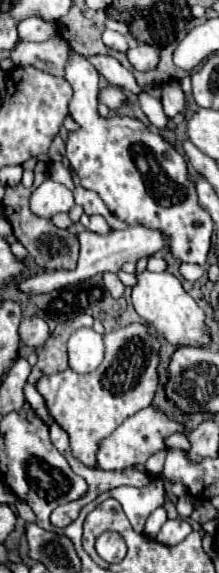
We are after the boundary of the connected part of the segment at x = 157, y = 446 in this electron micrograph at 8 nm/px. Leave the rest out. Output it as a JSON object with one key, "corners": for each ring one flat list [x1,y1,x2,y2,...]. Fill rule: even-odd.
{"corners":[[148,406,140,412,136,412,134,416,126,418,124,424,120,424,112,436,108,436,98,450,98,468,102,470,124,470,128,466,144,466,146,460,160,452,166,450,164,440,174,434,174,432,182,432,186,426,170,416,166,416,164,412,156,410,154,406]]}

